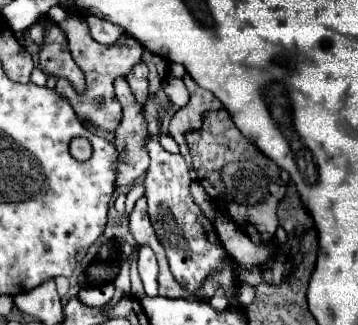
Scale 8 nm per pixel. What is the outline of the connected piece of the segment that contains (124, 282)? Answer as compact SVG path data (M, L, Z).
M130 258L126 262L122 262L122 270L118 274L118 278L114 280L114 286L116 286L116 298L124 296L124 294L130 294L130 276L128 276L128 266L130 266Z

